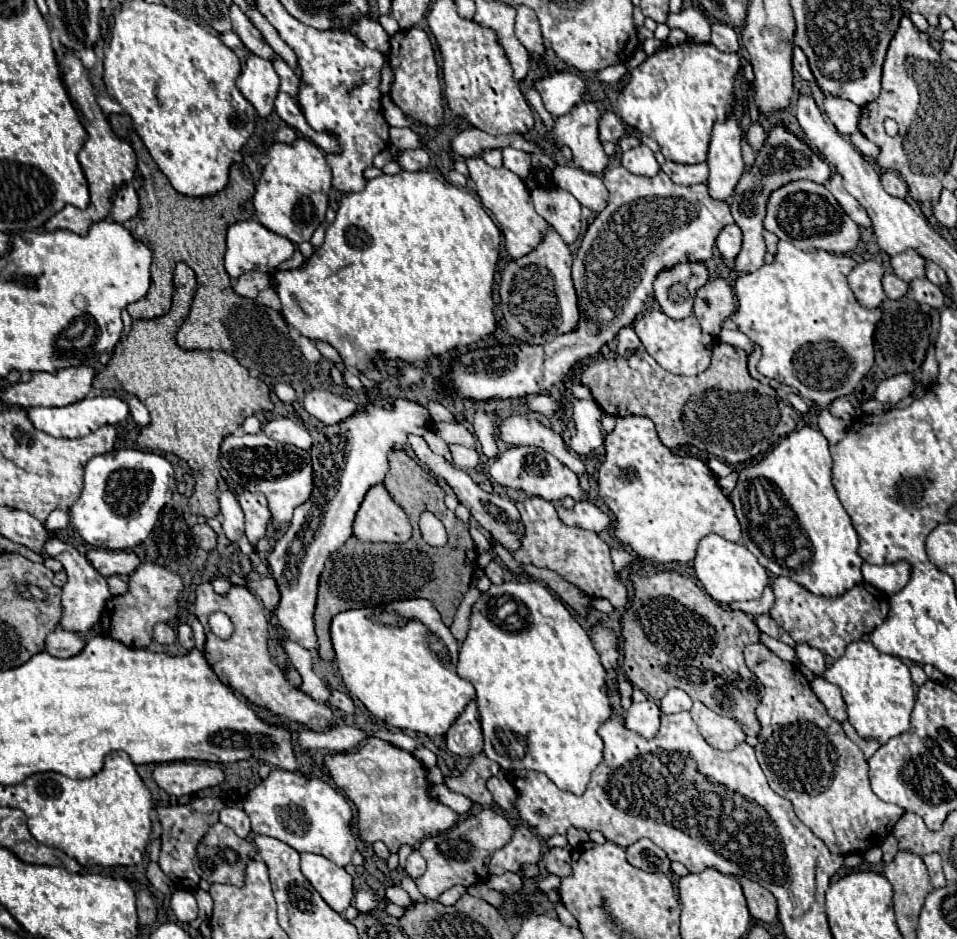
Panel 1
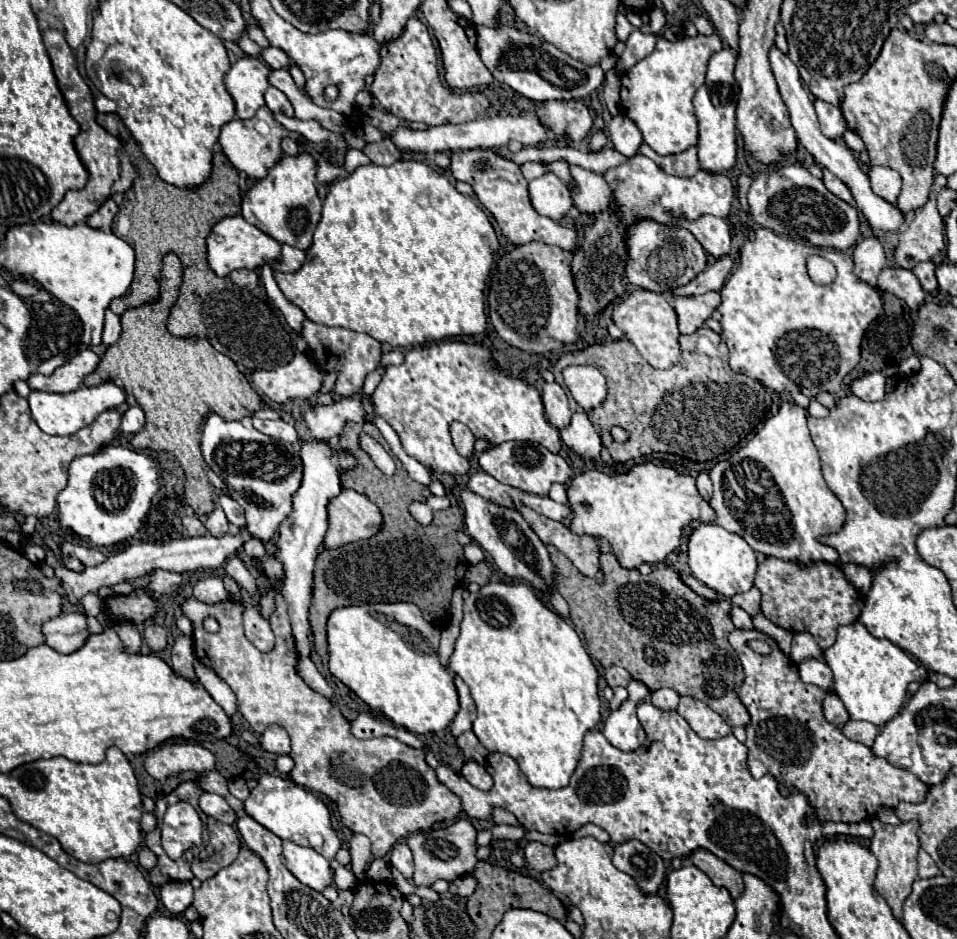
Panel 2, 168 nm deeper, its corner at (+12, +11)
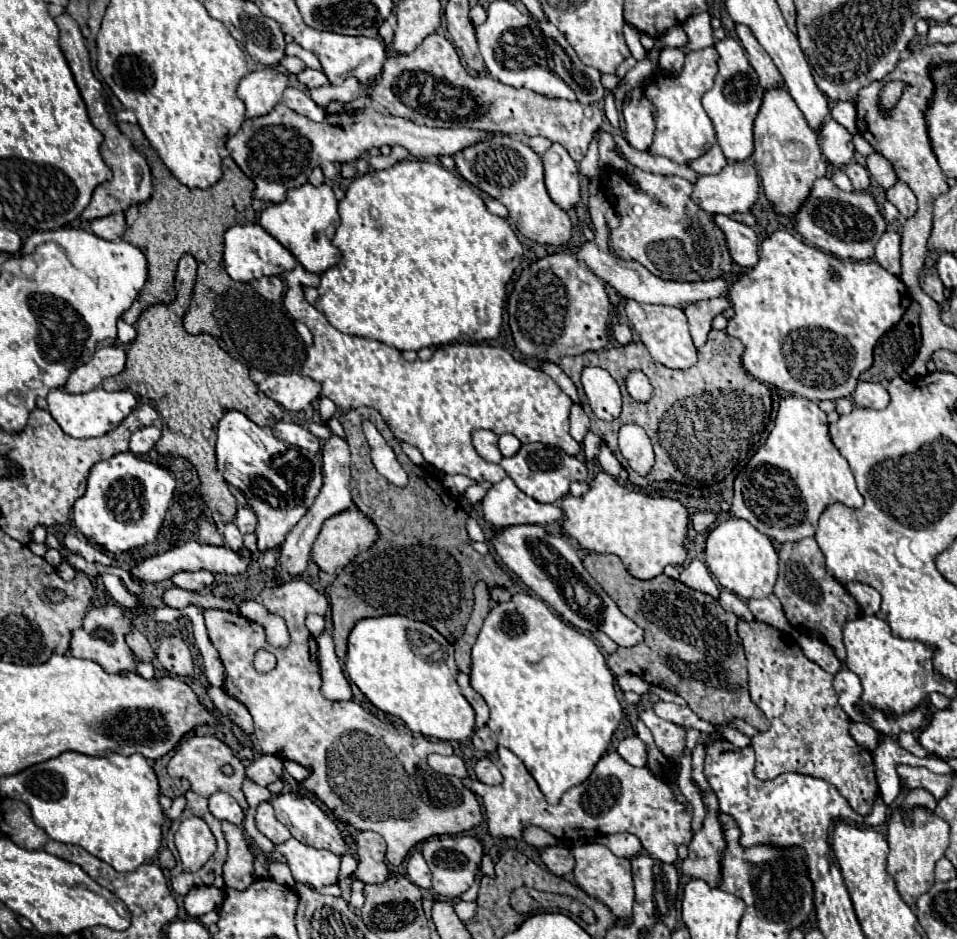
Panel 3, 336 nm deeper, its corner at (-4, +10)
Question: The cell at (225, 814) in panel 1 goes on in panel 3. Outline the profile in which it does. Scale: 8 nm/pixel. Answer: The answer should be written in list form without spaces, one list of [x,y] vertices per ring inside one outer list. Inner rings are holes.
[[[224,792],[212,794],[208,798],[208,806],[210,806],[210,812],[218,820],[228,820],[228,822],[232,822],[236,826],[242,826],[244,812],[242,812],[242,808],[238,806],[238,802],[230,794],[224,794]]]

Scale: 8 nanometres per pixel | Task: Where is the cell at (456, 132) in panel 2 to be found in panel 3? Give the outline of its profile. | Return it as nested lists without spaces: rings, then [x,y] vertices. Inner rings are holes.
[[[276,104],[266,116],[252,120],[248,118],[240,126],[240,130],[232,138],[228,138],[226,148],[230,150],[230,156],[240,166],[240,170],[254,180],[254,196],[268,202],[280,202],[286,190],[290,190],[292,186],[300,186],[308,180],[312,166],[320,166],[324,176],[332,180],[338,174],[336,164],[354,162],[372,146],[380,148],[382,144],[400,144],[416,158],[430,158],[444,154],[454,156],[456,152],[492,136],[492,132],[470,128],[428,128],[406,118],[382,114],[374,108],[368,108],[366,114],[356,116],[328,114],[324,122],[312,122],[288,110],[284,104]]]

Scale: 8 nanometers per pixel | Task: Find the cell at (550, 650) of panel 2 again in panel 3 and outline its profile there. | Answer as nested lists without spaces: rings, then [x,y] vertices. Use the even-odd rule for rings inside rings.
[[[514,594],[508,602],[496,602],[492,608],[490,608],[490,614],[488,618],[484,620],[484,626],[478,634],[478,640],[472,648],[472,672],[470,672],[470,684],[472,688],[482,694],[482,698],[486,700],[488,708],[490,708],[490,720],[488,720],[488,728],[498,736],[498,744],[506,746],[508,750],[512,750],[528,768],[528,772],[534,776],[534,780],[538,782],[542,794],[546,796],[546,800],[550,804],[556,804],[560,800],[560,796],[570,790],[572,786],[578,786],[580,782],[584,782],[588,778],[588,774],[592,772],[594,764],[600,760],[600,756],[608,750],[610,746],[610,740],[612,740],[612,734],[614,730],[618,728],[620,724],[620,718],[622,718],[622,708],[620,708],[620,702],[616,698],[616,690],[614,690],[614,674],[612,670],[608,668],[602,652],[598,650],[596,642],[582,634],[580,630],[572,628],[568,622],[564,622],[560,616],[556,616],[538,596],[530,596],[530,594]]]

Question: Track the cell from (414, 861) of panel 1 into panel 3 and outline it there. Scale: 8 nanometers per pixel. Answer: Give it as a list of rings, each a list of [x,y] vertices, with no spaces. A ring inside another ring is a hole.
[[[414,852],[410,858],[408,858],[408,864],[406,864],[406,870],[408,870],[408,878],[420,886],[420,888],[430,888],[432,886],[432,872],[424,860],[424,856],[420,852]]]

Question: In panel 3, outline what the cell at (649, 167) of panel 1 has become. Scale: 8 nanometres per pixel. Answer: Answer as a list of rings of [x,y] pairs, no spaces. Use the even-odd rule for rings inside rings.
[[[634,88],[630,92],[630,100],[624,106],[624,120],[626,120],[626,140],[636,150],[648,150],[652,144],[654,134],[654,114],[652,104],[644,98],[642,88]]]

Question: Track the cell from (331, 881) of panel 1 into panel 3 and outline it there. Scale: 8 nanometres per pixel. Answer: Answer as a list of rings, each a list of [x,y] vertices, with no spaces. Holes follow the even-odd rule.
[[[290,838],[288,842],[276,846],[276,852],[264,854],[264,858],[274,858],[280,862],[284,862],[286,858],[292,876],[314,888],[338,884],[340,856],[332,854],[330,850],[316,850],[308,844],[298,842],[296,838]]]

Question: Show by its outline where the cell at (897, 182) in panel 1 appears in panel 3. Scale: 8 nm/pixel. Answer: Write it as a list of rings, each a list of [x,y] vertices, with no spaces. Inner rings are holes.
[[[898,180],[892,188],[886,190],[886,198],[900,210],[902,216],[912,216],[916,212],[916,196],[910,190],[910,186],[902,180]]]

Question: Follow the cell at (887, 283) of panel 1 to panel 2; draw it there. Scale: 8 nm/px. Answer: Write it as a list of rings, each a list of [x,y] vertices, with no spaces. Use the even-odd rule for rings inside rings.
[[[884,267],[878,275],[878,289],[894,293],[898,299],[904,299],[914,311],[924,301],[924,289],[918,277],[902,267]]]

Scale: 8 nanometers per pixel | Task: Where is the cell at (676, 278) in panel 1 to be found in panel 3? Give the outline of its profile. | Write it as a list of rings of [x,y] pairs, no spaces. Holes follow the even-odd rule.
[[[628,166],[628,172],[622,176],[622,174],[610,174],[608,178],[604,178],[604,188],[606,188],[606,196],[612,198],[614,202],[614,208],[616,208],[616,214],[620,218],[620,226],[614,228],[610,232],[610,246],[614,250],[614,254],[622,260],[636,260],[640,262],[644,268],[648,268],[654,276],[662,278],[662,280],[676,280],[676,282],[692,282],[692,280],[714,280],[714,278],[720,278],[724,274],[730,272],[732,268],[732,258],[728,254],[728,246],[724,242],[724,234],[720,234],[720,228],[712,222],[712,214],[700,210],[692,200],[690,200],[690,192],[692,192],[692,184],[680,176],[656,176],[656,174],[650,174],[650,172],[644,172],[640,168],[632,168]]]

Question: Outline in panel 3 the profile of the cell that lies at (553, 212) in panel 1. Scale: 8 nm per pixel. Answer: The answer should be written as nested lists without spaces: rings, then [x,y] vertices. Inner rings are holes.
[[[552,144],[544,154],[544,178],[550,198],[562,208],[570,210],[580,204],[580,180],[576,162],[560,144]]]

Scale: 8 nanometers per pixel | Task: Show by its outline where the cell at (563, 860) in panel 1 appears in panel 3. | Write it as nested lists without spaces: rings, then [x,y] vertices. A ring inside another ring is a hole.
[[[548,846],[542,850],[540,858],[548,866],[548,870],[556,876],[564,876],[574,868],[574,858],[570,854],[570,848],[566,846]]]

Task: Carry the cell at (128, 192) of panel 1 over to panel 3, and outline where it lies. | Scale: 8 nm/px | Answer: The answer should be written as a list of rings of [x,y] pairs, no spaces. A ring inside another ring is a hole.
[[[122,212],[98,218],[92,222],[92,232],[104,240],[120,240],[126,232],[126,218]]]

